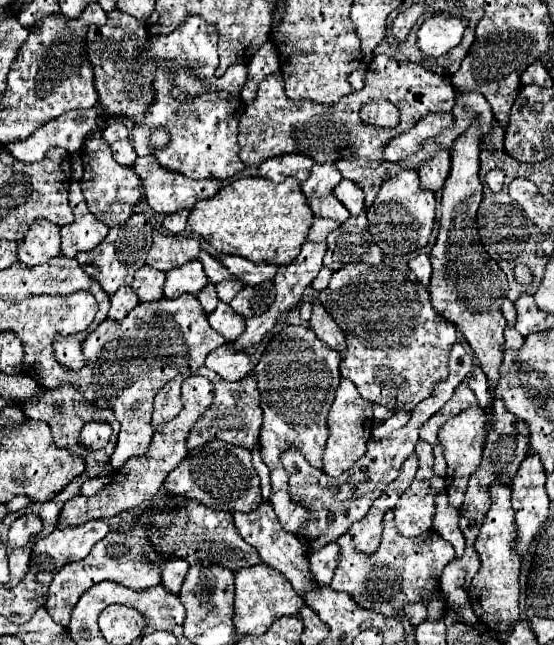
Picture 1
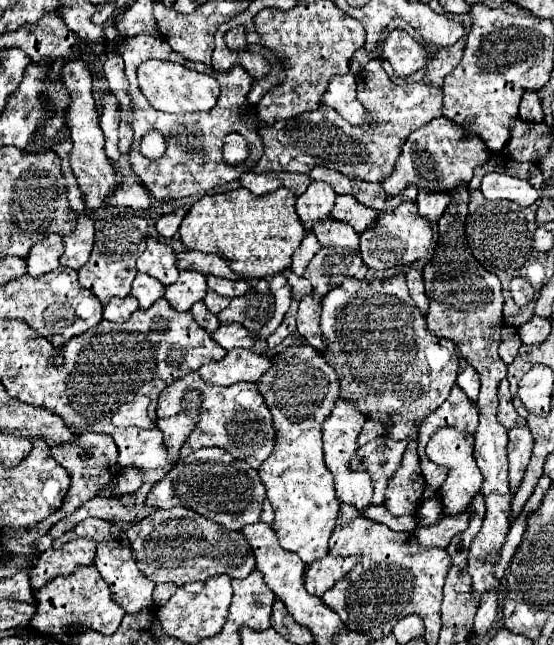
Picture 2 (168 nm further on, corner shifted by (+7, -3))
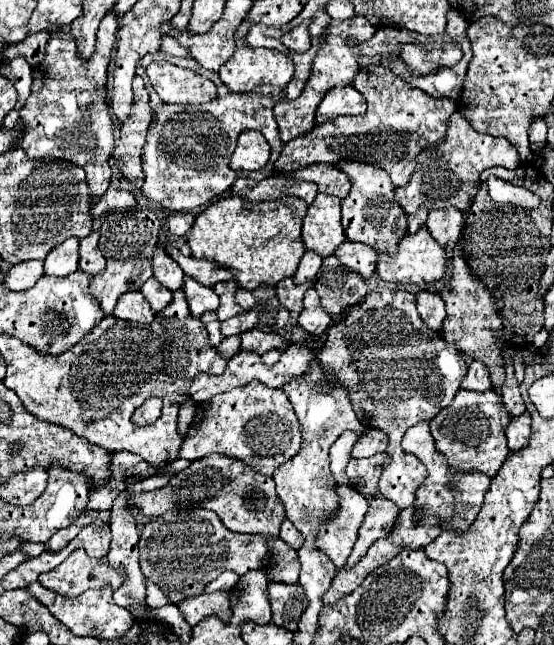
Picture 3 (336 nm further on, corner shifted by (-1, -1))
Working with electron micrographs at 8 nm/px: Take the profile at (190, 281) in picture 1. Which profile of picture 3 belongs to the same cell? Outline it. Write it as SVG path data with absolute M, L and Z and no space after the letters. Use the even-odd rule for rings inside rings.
M186 277L184 293L186 293L188 305L190 305L192 317L200 317L206 311L216 311L218 305L220 305L212 287L204 287L198 281L192 281L190 277Z

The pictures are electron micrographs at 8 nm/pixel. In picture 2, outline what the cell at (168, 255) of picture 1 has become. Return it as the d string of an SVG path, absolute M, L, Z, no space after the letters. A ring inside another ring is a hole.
M148 237L146 251L138 259L138 271L156 277L164 285L172 285L180 273L176 255L178 253L170 245L162 243L154 237Z

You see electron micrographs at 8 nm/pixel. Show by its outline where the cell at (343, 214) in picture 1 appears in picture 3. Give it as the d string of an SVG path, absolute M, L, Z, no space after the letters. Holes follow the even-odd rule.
M346 241L336 249L336 257L342 265L346 265L350 271L362 275L364 279L370 279L376 273L376 261L378 253L374 249L368 249L366 245Z

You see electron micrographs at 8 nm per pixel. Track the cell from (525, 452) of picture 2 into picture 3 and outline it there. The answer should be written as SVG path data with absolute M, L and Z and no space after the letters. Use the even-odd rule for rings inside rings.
M522 413L520 417L512 417L510 425L506 427L506 437L508 437L508 447L512 453L518 453L520 449L524 449L524 445L528 445L528 437L530 437L530 413Z

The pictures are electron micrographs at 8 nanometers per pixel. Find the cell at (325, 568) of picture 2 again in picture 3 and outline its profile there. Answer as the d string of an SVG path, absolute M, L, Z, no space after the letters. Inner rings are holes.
M420 421L414 427L410 427L402 439L402 451L404 453L412 453L416 455L426 467L428 467L428 479L416 489L416 501L412 507L400 511L396 525L392 529L392 533L386 539L378 539L366 553L366 557L362 557L358 561L358 565L350 571L340 569L328 589L328 593L324 595L324 603L326 605L334 605L338 599L342 599L344 595L352 593L358 589L358 585L380 565L388 563L390 559L394 559L402 549L424 549L430 541L434 541L442 531L454 531L454 533L464 533L476 519L482 503L484 503L484 495L490 489L490 477L480 473L480 471L458 471L454 467L450 467L450 463L446 461L446 457L442 453L438 453L428 421ZM426 507L426 519L416 525L412 521L412 513L414 509Z

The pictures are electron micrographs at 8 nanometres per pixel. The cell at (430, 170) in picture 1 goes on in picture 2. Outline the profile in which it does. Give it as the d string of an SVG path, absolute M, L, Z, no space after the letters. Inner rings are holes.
M420 189L416 203L422 217L428 217L428 221L436 221L444 213L444 207L450 203L450 195L444 191Z

